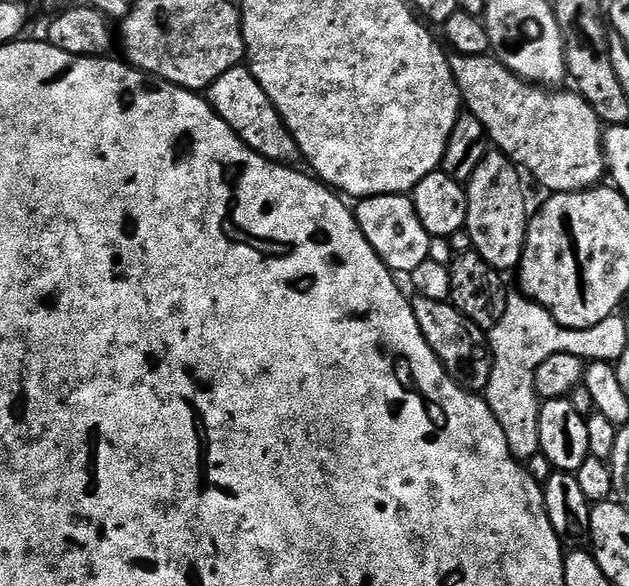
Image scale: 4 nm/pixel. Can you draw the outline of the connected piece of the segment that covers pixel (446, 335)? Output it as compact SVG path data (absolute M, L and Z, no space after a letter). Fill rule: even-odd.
M425 297L411 298L414 319L418 319L418 327L422 327L422 335L426 343L438 355L444 370L460 384L462 389L470 393L483 394L490 382L492 369L492 353L489 334L478 327L462 311L458 311L448 301L435 301Z

